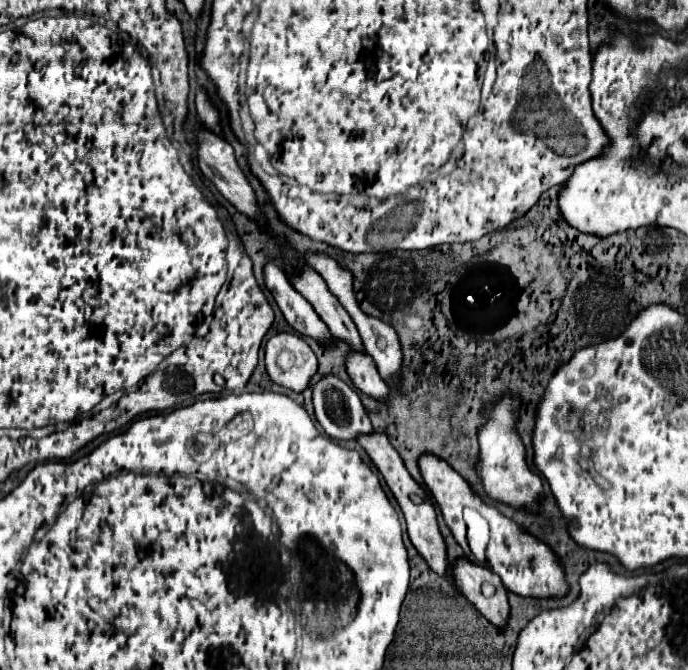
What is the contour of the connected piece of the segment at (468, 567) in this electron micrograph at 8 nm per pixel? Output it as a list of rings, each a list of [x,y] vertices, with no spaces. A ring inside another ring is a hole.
[[[467,558],[457,560],[453,568],[455,582],[469,602],[497,628],[505,628],[509,620],[509,600],[501,578],[489,568],[469,562]]]

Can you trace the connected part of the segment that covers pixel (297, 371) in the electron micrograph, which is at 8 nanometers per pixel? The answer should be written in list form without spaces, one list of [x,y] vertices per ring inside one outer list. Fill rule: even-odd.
[[[287,332],[275,334],[267,342],[265,364],[267,364],[267,374],[271,376],[271,380],[293,392],[307,390],[317,372],[317,358],[315,358],[313,350],[297,334],[287,334]],[[283,350],[289,350],[295,356],[293,362],[289,362],[291,368],[287,368],[287,370],[279,368],[279,362],[277,362],[277,356]]]

